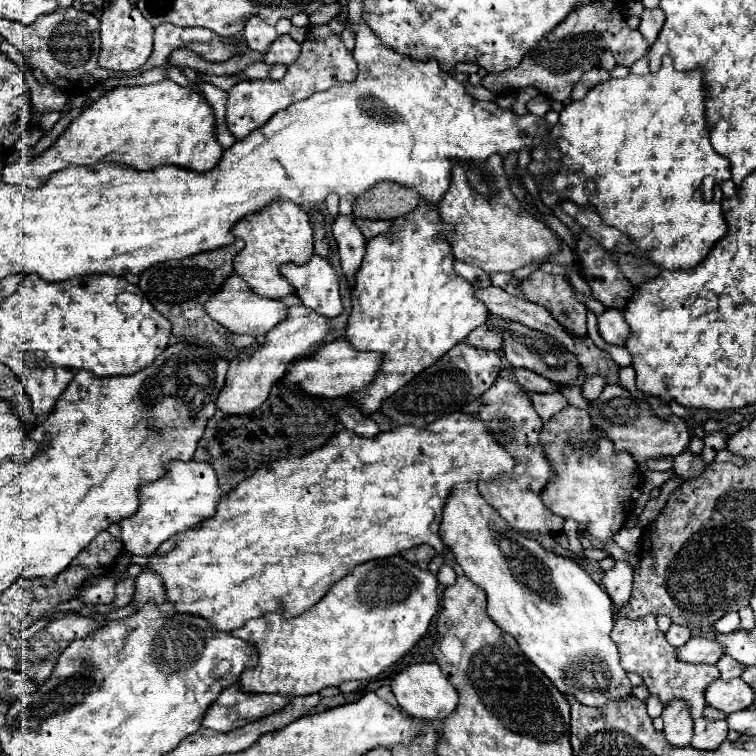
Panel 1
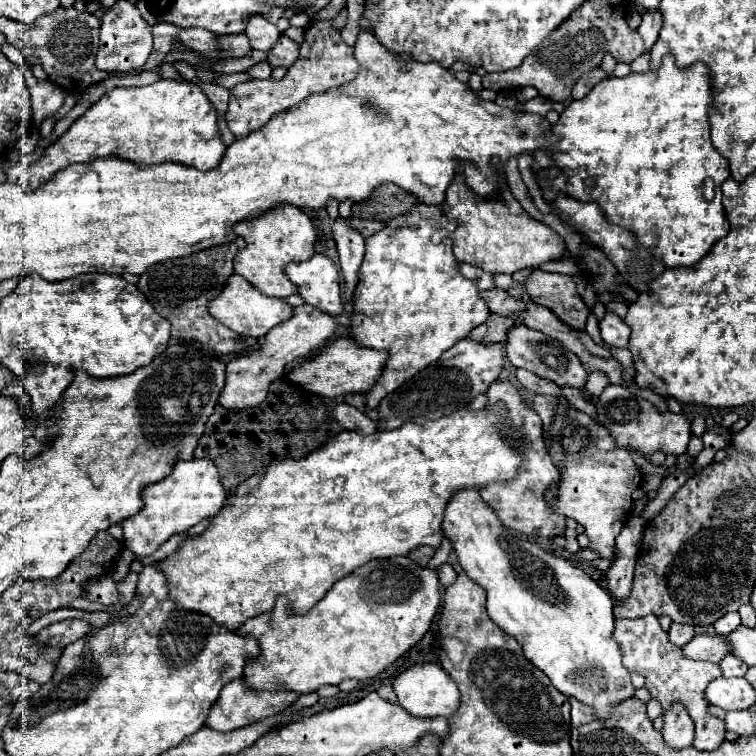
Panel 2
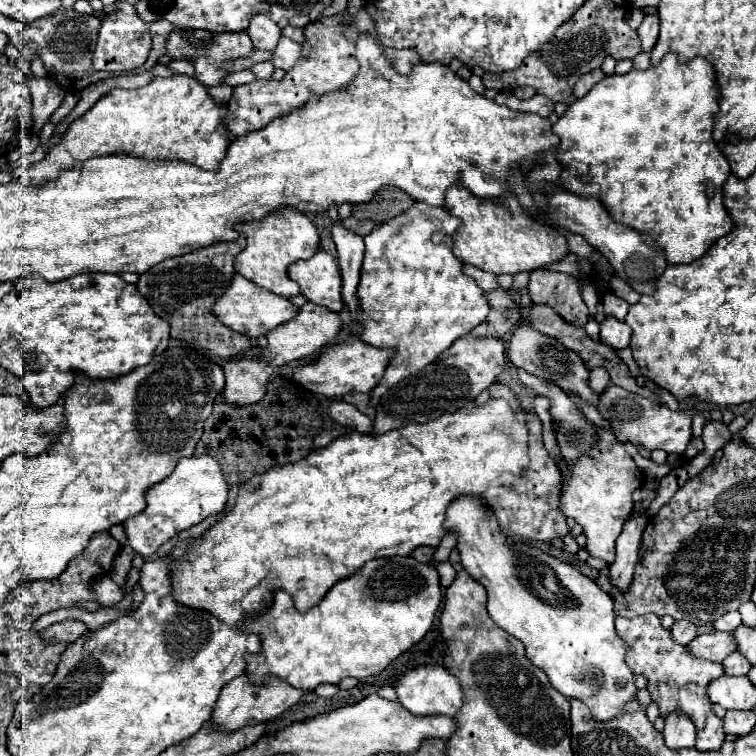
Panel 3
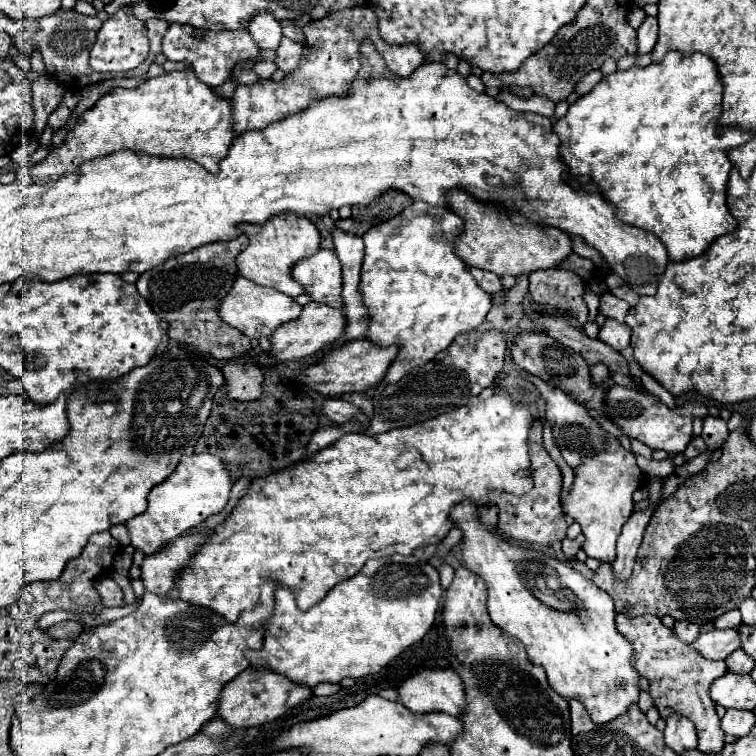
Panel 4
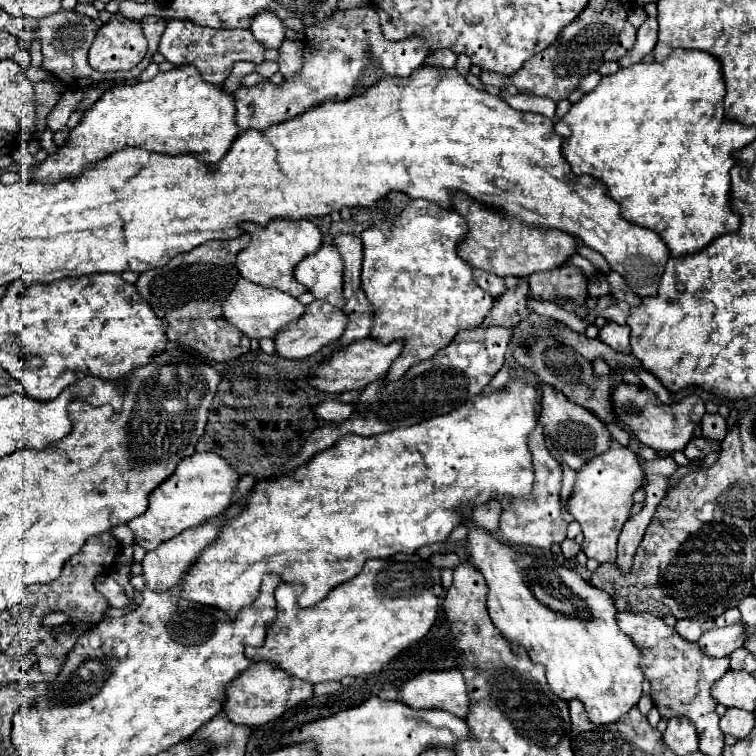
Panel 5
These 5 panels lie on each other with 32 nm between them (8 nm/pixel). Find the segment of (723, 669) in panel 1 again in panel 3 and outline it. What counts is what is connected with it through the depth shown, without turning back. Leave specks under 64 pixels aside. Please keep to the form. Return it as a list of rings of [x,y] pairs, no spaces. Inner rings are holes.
[[[732,652],[722,664],[724,664],[724,674],[728,674],[728,676],[748,674],[748,670],[752,668],[752,664],[740,652]]]

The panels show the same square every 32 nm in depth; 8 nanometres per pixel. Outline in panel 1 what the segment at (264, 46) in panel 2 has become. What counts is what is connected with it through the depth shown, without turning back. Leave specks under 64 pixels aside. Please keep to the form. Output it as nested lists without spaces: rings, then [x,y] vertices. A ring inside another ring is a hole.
[[[252,16],[246,22],[242,36],[248,40],[248,48],[258,50],[258,52],[266,52],[270,48],[270,44],[278,38],[278,32],[274,26],[266,24],[262,18]]]

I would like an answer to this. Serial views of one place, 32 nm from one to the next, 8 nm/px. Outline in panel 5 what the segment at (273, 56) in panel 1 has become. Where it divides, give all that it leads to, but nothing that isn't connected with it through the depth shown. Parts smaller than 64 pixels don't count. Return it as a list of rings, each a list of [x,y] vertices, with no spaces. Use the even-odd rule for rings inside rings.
[[[284,40],[284,44],[280,46],[280,58],[278,58],[280,72],[284,74],[284,80],[294,78],[302,70],[302,62],[304,62],[302,42]]]

